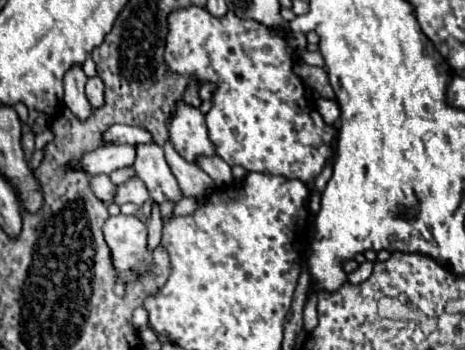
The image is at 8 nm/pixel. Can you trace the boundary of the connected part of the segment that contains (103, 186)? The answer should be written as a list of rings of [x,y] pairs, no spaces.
[[[95,175],[95,177],[91,179],[91,189],[93,189],[93,193],[95,193],[101,201],[105,201],[105,203],[111,203],[111,195],[115,195],[115,187],[117,187],[117,185],[113,185],[113,181],[111,181],[107,175]]]

